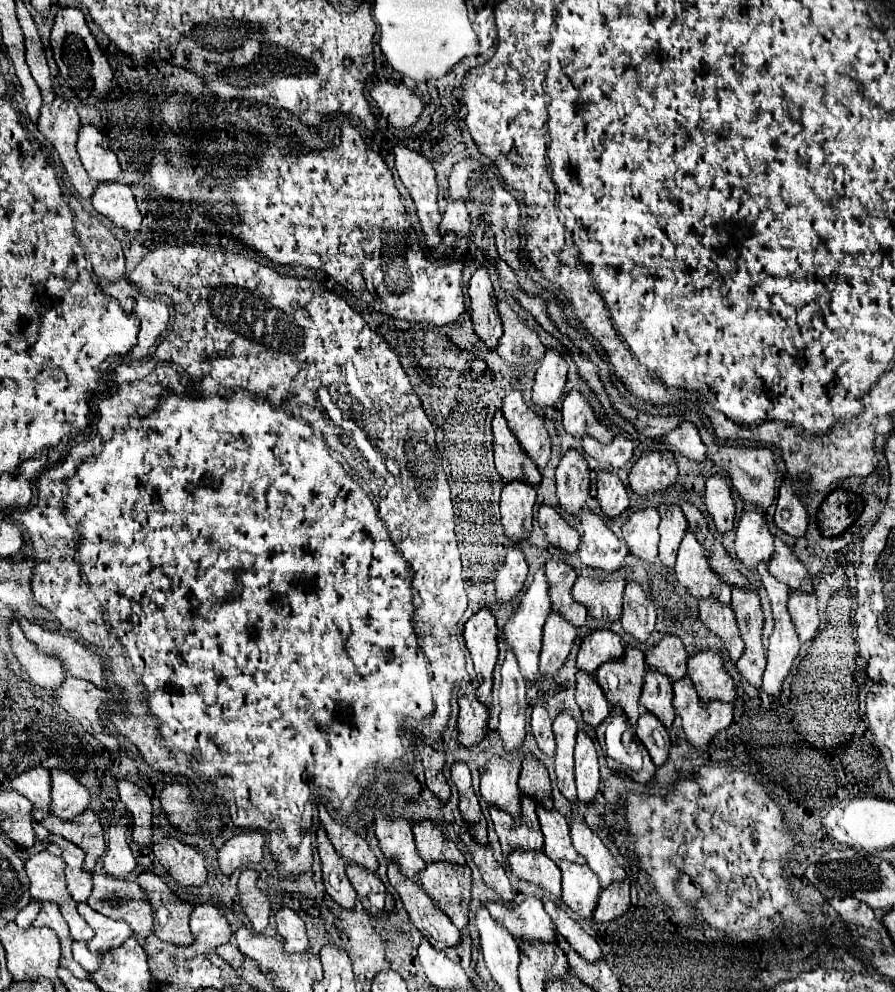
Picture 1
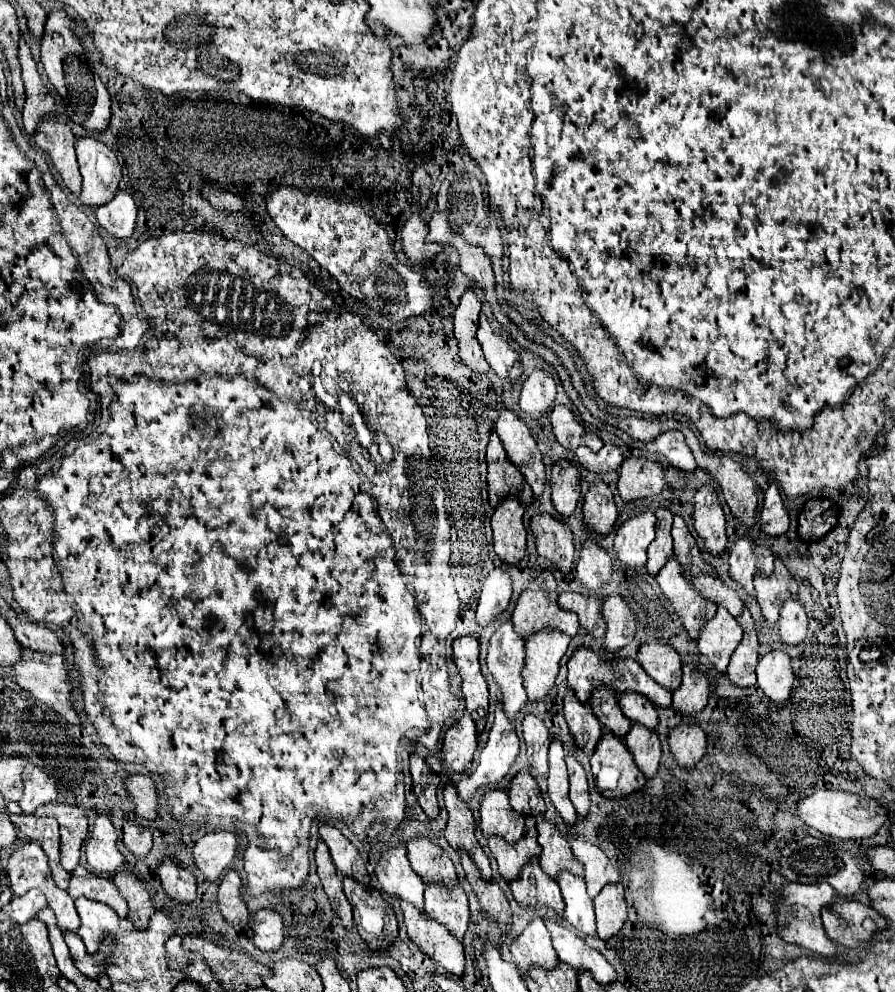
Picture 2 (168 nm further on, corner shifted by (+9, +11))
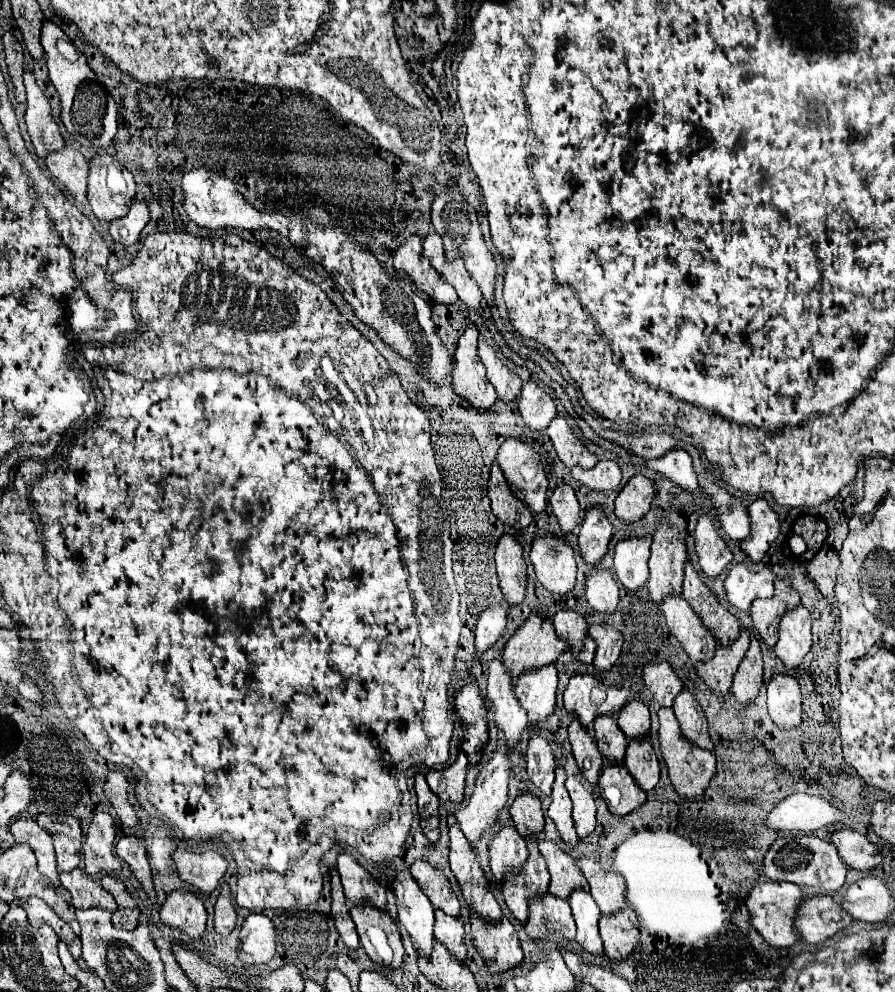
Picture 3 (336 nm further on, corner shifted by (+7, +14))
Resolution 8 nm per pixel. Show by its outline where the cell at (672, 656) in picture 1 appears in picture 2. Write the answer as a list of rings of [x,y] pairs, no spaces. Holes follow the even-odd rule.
[[[662,643],[642,645],[642,649],[638,651],[638,663],[658,685],[666,687],[670,693],[680,687],[682,663],[672,647]]]

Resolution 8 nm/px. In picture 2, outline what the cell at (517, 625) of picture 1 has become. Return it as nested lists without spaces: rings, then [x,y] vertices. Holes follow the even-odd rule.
[[[500,623],[500,629],[492,635],[488,645],[488,671],[494,677],[500,695],[502,707],[508,715],[510,723],[514,723],[516,715],[526,705],[524,685],[520,683],[520,663],[524,661],[524,641],[516,631],[512,631],[512,623]]]

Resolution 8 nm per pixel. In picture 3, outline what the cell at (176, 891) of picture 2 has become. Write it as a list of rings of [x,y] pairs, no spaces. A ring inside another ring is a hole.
[[[174,890],[160,908],[160,922],[184,930],[192,938],[200,938],[206,926],[206,910],[202,900],[188,890]]]

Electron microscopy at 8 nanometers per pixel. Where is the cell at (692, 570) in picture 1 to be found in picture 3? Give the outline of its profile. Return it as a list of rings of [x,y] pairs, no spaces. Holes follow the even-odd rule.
[[[666,596],[666,600],[662,600],[662,610],[670,632],[680,640],[682,648],[694,662],[714,656],[714,636],[710,636],[708,628],[698,620],[698,614],[682,596]]]

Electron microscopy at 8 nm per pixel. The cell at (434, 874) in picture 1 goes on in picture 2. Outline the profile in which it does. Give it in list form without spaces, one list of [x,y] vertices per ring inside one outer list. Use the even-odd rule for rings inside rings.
[[[460,885],[452,887],[452,891],[444,891],[444,887],[426,887],[424,893],[424,911],[436,923],[448,927],[448,931],[462,941],[468,931],[468,899]]]

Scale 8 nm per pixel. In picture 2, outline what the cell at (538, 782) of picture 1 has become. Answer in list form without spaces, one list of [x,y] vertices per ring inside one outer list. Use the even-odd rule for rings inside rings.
[[[518,773],[518,775],[512,779],[508,797],[510,797],[512,809],[514,809],[516,813],[520,813],[522,817],[540,815],[540,813],[546,811],[542,793],[540,793],[540,789],[538,789],[538,783],[536,783],[536,779],[534,779],[530,773]]]

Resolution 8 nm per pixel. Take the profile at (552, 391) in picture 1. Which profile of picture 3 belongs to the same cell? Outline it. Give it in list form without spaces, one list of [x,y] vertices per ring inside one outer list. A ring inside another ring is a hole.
[[[526,382],[518,398],[518,410],[532,432],[542,432],[548,428],[550,420],[556,416],[556,402],[548,390],[542,390],[536,382]]]

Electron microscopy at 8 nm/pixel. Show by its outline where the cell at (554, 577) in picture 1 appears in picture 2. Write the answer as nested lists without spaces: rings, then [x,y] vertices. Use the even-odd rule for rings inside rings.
[[[550,571],[538,573],[538,577],[530,583],[530,589],[524,591],[524,597],[520,597],[512,613],[514,631],[522,639],[528,639],[534,633],[546,629],[574,637],[580,627],[576,623],[576,615],[572,615],[570,611],[560,611],[556,599],[558,595],[554,575]]]

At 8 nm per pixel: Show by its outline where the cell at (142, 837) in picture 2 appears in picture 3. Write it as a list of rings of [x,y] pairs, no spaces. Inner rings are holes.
[[[122,836],[116,844],[116,854],[130,864],[134,876],[142,882],[150,900],[156,902],[154,888],[152,888],[152,878],[150,878],[150,866],[148,866],[148,858],[146,858],[144,838],[140,838],[140,836]]]

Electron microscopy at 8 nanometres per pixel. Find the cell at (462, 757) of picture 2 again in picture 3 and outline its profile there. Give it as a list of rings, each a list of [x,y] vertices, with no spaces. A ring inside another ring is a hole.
[[[458,746],[458,758],[454,764],[442,770],[442,782],[444,782],[444,792],[442,800],[452,800],[452,802],[462,802],[464,798],[464,786],[466,786],[466,770],[468,770],[468,758],[462,754]]]

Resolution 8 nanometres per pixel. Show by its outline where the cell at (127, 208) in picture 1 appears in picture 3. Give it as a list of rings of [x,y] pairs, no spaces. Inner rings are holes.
[[[132,200],[126,216],[122,216],[122,220],[110,222],[108,232],[116,242],[120,242],[124,246],[130,246],[138,240],[138,236],[140,236],[140,232],[146,226],[148,220],[150,220],[150,214],[148,214],[146,204],[138,202],[138,200]]]

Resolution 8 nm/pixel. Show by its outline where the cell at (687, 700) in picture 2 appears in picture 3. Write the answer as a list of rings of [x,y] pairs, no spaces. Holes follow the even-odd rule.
[[[684,688],[684,690],[676,696],[676,700],[674,700],[674,704],[672,704],[672,710],[674,710],[674,714],[676,714],[678,722],[680,722],[682,734],[684,734],[690,742],[698,744],[700,748],[712,750],[712,740],[710,740],[710,736],[708,736],[706,716],[704,716],[704,712],[702,712],[702,706],[694,700],[694,694],[692,694],[690,688]]]

